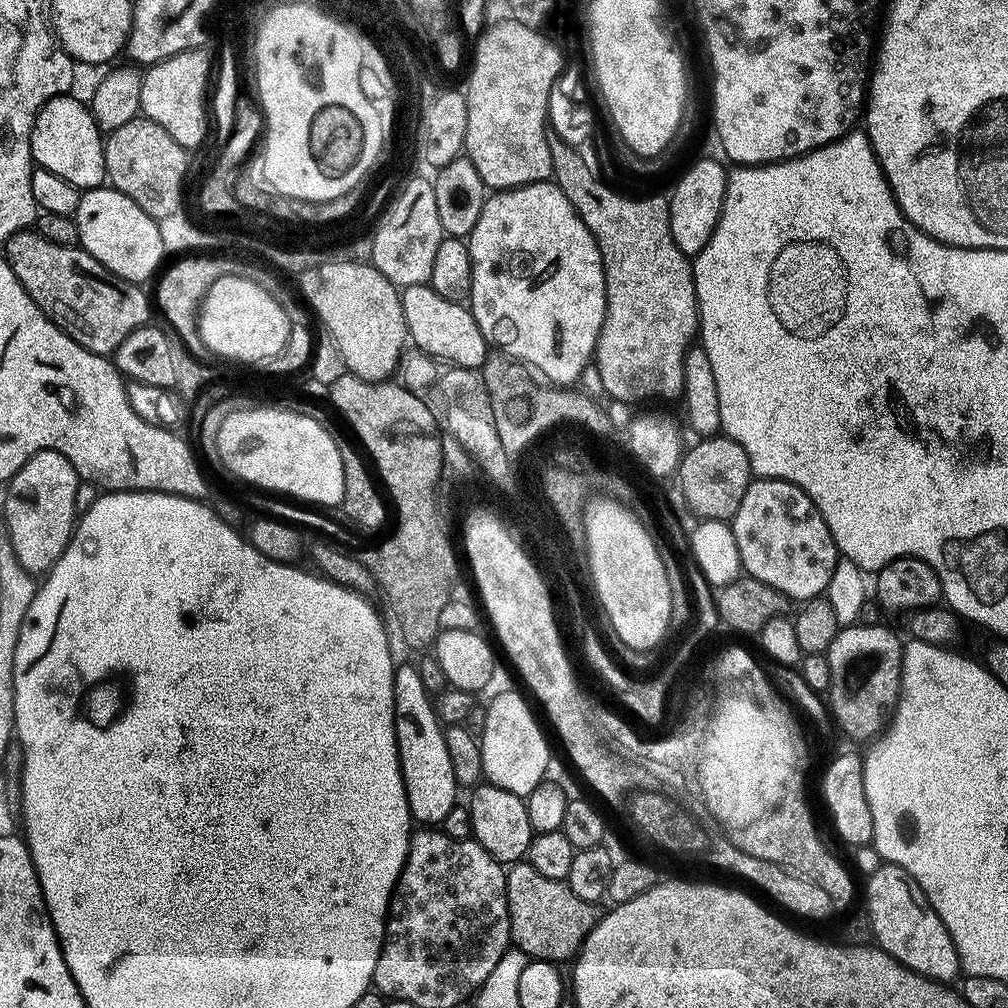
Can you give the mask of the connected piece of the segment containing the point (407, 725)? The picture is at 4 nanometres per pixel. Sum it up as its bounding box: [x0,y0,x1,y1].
[394,667,456,826]

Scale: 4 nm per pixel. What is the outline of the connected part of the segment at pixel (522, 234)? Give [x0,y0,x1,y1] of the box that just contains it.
[467,182,608,385]

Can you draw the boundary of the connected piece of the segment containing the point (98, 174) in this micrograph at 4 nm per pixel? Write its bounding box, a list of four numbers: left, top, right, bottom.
[32,95,107,192]

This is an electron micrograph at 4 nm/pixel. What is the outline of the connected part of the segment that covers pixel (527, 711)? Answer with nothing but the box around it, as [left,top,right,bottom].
[480,692,552,798]

